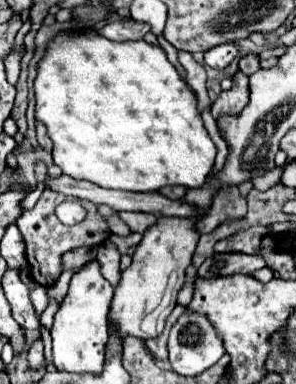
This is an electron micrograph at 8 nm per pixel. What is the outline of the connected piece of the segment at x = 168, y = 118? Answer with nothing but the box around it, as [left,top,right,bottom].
[34,32,216,192]

